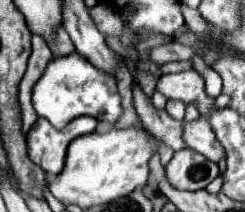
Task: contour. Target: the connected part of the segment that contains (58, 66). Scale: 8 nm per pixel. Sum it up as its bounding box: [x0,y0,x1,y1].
[32,52,122,128]

